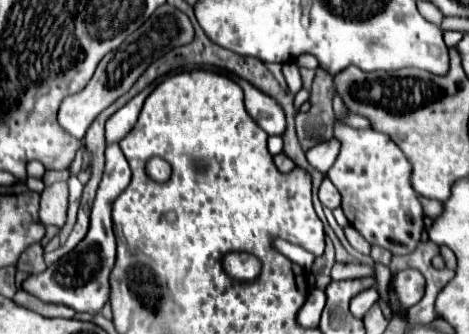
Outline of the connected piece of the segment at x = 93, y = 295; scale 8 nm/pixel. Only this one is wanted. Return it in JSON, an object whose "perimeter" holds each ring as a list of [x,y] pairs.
{"perimeter":[[[116,143],[108,145],[106,167],[104,167],[104,175],[94,199],[88,235],[82,239],[82,243],[78,243],[78,247],[72,253],[52,263],[46,271],[38,275],[28,275],[28,279],[24,279],[22,283],[24,291],[28,291],[30,295],[38,297],[44,303],[60,303],[60,305],[72,307],[74,311],[98,313],[104,307],[104,303],[110,297],[108,277],[116,259],[116,239],[112,231],[112,201],[124,191],[124,187],[128,187],[128,183],[130,183],[130,167],[124,153],[120,151]]]}

